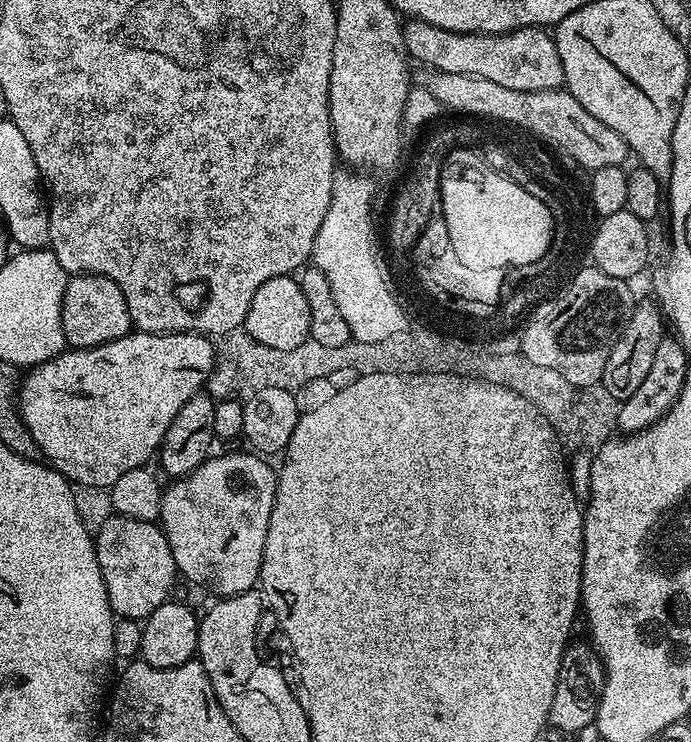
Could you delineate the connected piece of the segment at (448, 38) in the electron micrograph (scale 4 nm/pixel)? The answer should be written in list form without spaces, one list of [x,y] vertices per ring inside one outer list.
[[[409,19],[404,24],[404,41],[409,57],[429,64],[429,69],[450,74],[466,74],[498,82],[498,86],[510,86],[510,90],[550,90],[564,88],[562,58],[558,58],[558,46],[551,31],[543,27],[519,28],[513,32],[499,32],[497,36],[485,36],[483,32],[451,32],[430,26],[421,20]]]

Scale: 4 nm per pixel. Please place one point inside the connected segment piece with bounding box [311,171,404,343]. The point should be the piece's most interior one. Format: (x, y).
(345, 250)

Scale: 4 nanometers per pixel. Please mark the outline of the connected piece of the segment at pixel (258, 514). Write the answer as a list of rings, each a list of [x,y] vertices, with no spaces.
[[[248,452],[209,455],[187,476],[173,479],[162,498],[158,523],[170,542],[177,573],[192,584],[217,592],[220,598],[257,587],[266,530],[274,510],[277,473],[264,461],[267,459]]]

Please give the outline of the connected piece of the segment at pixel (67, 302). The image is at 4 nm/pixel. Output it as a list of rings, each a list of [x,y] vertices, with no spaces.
[[[76,274],[65,283],[62,298],[62,330],[68,348],[93,348],[133,331],[130,310],[122,290],[110,278]]]

